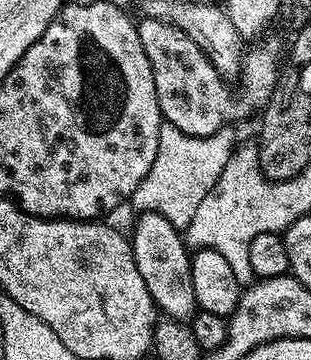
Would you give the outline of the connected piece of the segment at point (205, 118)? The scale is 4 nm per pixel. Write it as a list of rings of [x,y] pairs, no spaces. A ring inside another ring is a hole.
[[[147,17],[138,25],[142,39],[142,51],[150,59],[154,75],[154,91],[158,95],[160,116],[167,124],[178,127],[191,137],[209,137],[220,129],[235,126],[247,115],[248,109],[263,110],[276,90],[276,83],[282,72],[282,57],[276,54],[272,45],[252,49],[243,54],[244,105],[236,93],[227,85],[225,78],[210,63],[210,59],[186,34],[175,25],[167,25],[157,17]]]

